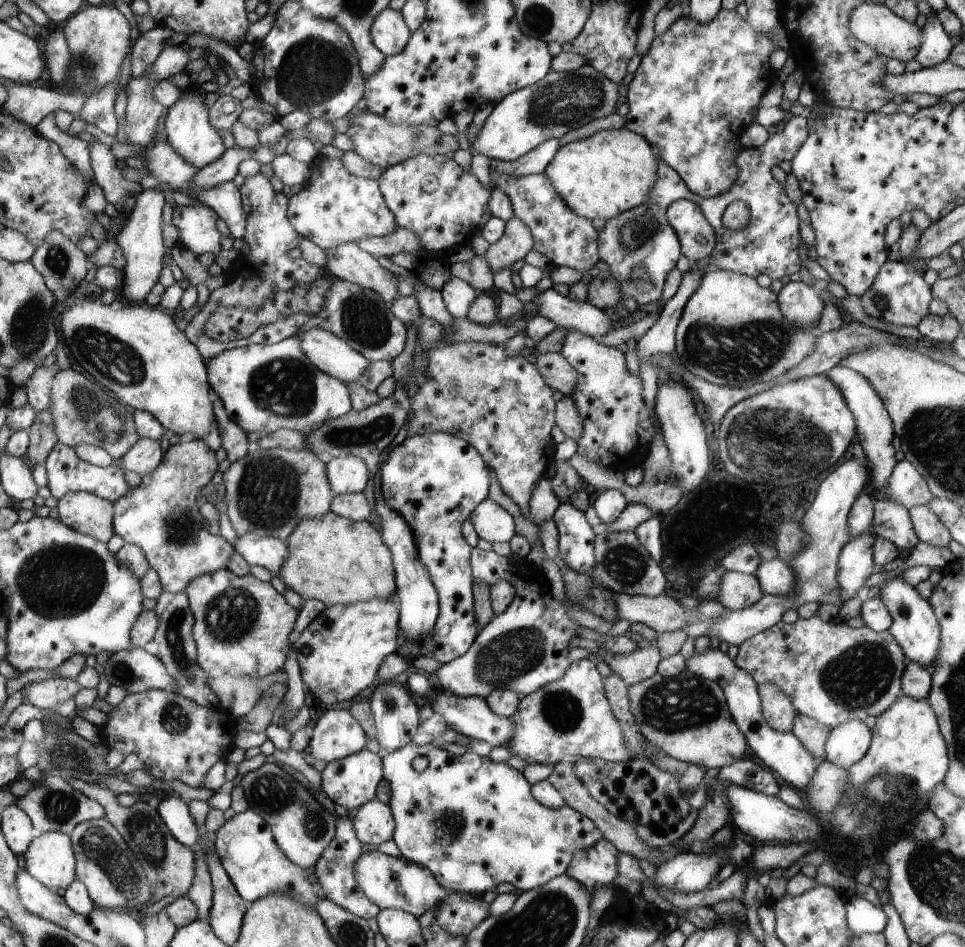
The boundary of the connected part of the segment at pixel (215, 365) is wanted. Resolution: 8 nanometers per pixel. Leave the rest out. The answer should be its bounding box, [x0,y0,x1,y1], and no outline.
[207,336,352,435]

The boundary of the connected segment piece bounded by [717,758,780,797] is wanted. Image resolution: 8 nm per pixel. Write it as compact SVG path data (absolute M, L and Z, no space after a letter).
M747 758L720 768L717 778L724 778L736 786L742 786L742 788L748 788L748 790L764 795L778 797L778 792L780 792L780 786L774 778L774 773Z

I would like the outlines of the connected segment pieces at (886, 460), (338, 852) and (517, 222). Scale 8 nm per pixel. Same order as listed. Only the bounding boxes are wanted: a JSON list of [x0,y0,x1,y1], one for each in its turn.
[[825,364,898,494],[313,812,382,920],[483,216,533,272]]

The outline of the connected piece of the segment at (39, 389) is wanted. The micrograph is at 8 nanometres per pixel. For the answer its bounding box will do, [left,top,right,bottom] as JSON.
[25,364,60,414]

